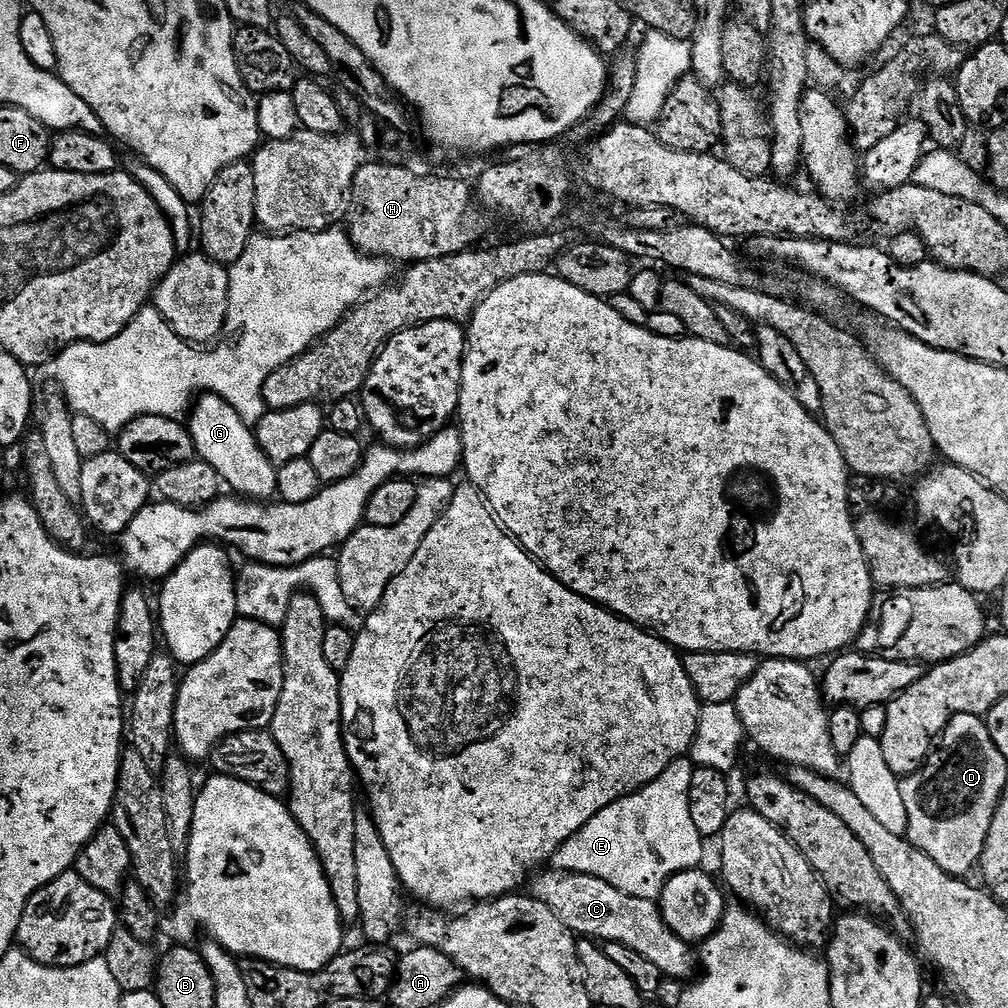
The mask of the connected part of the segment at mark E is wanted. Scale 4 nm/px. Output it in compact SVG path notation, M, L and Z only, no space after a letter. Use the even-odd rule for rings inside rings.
M688 758L675 760L645 788L623 796L618 802L606 806L606 810L598 810L598 814L594 814L594 818L590 818L590 822L586 822L586 826L578 830L578 834L570 837L555 852L550 861L551 867L564 873L597 876L634 898L659 901L660 892L669 878L677 876L679 872L699 869L700 859L704 856L706 840L698 832L694 818L691 817L691 800L688 797L693 771L694 764L691 764Z

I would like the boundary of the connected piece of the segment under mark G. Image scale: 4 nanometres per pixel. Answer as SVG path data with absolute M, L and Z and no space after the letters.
M204 394L191 405L190 431L196 447L196 456L204 460L214 470L218 470L221 481L228 484L233 493L257 502L268 502L277 495L277 465L269 460L266 453L256 441L256 433L251 427L244 425L244 420L232 409L229 401L221 396Z

